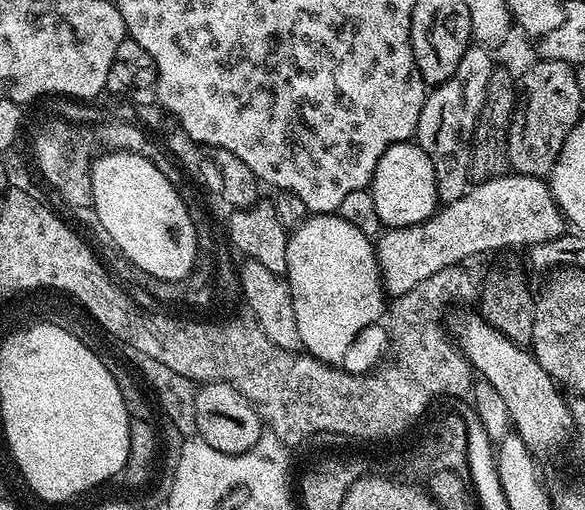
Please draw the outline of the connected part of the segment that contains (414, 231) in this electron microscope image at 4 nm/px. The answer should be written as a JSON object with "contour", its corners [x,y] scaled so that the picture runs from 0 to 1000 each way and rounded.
{"contour":[[[870,335],[858,347],[812,357],[790,390],[754,400],[733,433],[685,449],[658,447],[641,475],[650,555],[665,584],[684,582],[715,563],[721,547],[735,547],[742,531],[798,514],[798,504],[887,480],[925,480],[959,463],[966,449],[968,427],[950,402],[938,357]]]}

